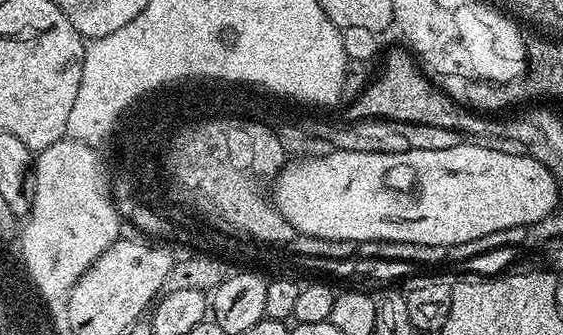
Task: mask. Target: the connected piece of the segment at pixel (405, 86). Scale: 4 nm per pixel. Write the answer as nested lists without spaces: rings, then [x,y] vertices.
[[[400,49],[393,50],[386,56],[381,74],[358,93],[363,104],[359,104],[359,108],[348,105],[344,119],[349,122],[370,119],[413,122],[417,125],[456,130],[467,138],[467,128],[459,128],[459,112],[465,106],[460,101],[453,102],[443,91],[436,90],[419,70],[420,65],[414,55],[408,49]]]

